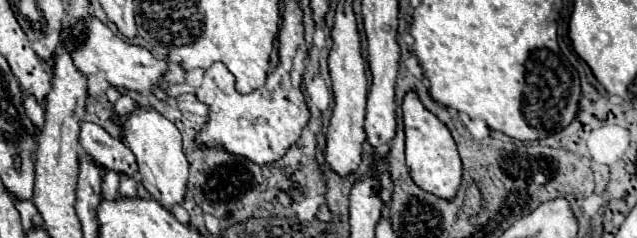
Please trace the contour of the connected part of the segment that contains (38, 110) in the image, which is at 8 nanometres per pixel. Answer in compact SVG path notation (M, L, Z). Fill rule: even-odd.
M25 94L23 96L23 108L25 108L27 118L35 124L35 130L41 132L41 128L45 124L45 106L39 104L33 94Z

